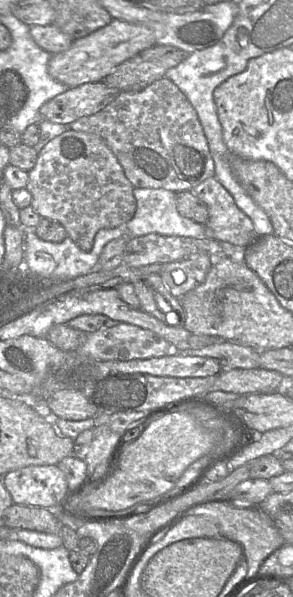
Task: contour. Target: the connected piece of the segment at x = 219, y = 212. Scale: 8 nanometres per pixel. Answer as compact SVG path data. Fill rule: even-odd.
M215 177L206 179L190 192L208 208L206 238L228 242L239 248L247 248L257 240L253 222L237 207L231 194Z

